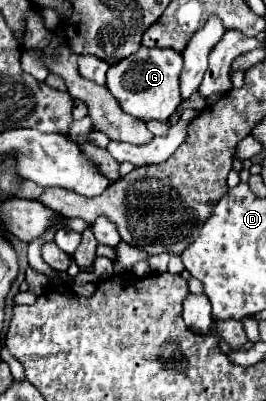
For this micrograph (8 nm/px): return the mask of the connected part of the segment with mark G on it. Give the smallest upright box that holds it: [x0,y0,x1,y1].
[107,46,183,120]

